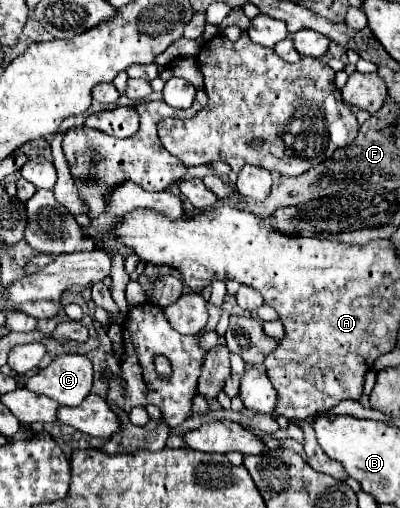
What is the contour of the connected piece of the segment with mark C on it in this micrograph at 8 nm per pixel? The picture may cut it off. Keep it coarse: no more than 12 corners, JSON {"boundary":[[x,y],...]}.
{"boundary":[[56,356],[28,390],[78,406],[92,388],[92,362]]}

